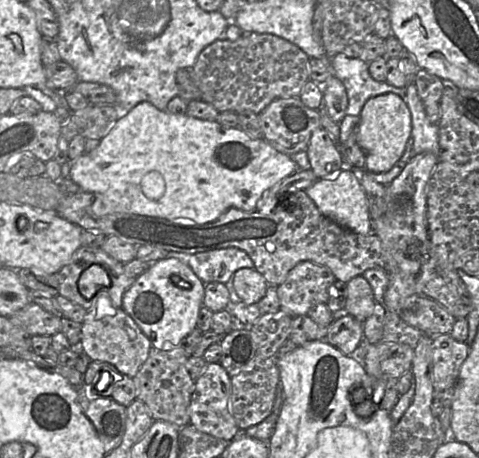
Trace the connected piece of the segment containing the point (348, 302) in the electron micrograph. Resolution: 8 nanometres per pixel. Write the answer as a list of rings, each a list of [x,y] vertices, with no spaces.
[[[363,275],[353,277],[346,283],[344,313],[360,322],[372,315],[376,300],[369,282]]]

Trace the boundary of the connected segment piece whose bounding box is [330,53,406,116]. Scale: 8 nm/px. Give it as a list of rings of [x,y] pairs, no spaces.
[[[338,53],[330,58],[330,62],[334,76],[343,83],[347,92],[347,115],[359,116],[368,99],[385,93],[395,93],[406,102],[406,87],[374,80],[368,70],[369,63],[361,58],[349,58]]]

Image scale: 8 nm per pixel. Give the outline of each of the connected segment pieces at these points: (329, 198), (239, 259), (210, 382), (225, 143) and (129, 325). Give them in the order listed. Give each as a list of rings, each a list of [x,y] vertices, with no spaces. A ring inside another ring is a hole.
[[[342,169],[332,177],[317,180],[306,191],[314,201],[319,211],[329,219],[351,231],[361,235],[368,235],[373,231],[373,222],[369,214],[367,198],[359,182],[359,172],[366,169]]]
[[[234,247],[193,254],[188,265],[204,284],[226,284],[237,270],[254,268],[249,255]]]
[[[206,363],[202,375],[195,380],[189,406],[190,423],[199,431],[231,442],[240,429],[231,412],[231,376],[220,363]]]
[[[145,101],[118,119],[93,151],[72,162],[69,178],[81,191],[101,194],[106,213],[131,213],[168,220],[189,219],[197,224],[206,224],[216,221],[230,208],[253,212],[265,191],[298,170],[291,156],[277,151],[264,139],[253,139],[241,129],[227,128],[217,120],[162,111]],[[151,172],[158,173],[164,182],[164,193],[156,199],[147,197],[142,190],[142,180]],[[130,186],[139,187],[139,194],[132,200],[126,195]]]
[[[100,298],[87,310],[82,322],[81,345],[92,361],[107,362],[119,372],[134,378],[147,360],[152,347],[149,338],[141,331],[123,308],[114,308],[110,299]]]

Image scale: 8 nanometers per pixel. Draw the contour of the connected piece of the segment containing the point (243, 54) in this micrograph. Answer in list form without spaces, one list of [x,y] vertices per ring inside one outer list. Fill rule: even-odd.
[[[244,32],[236,41],[219,39],[205,47],[191,70],[191,79],[201,92],[201,101],[211,104],[218,112],[240,113],[250,110],[260,114],[272,101],[299,97],[309,80],[308,55],[293,43],[272,34]]]

